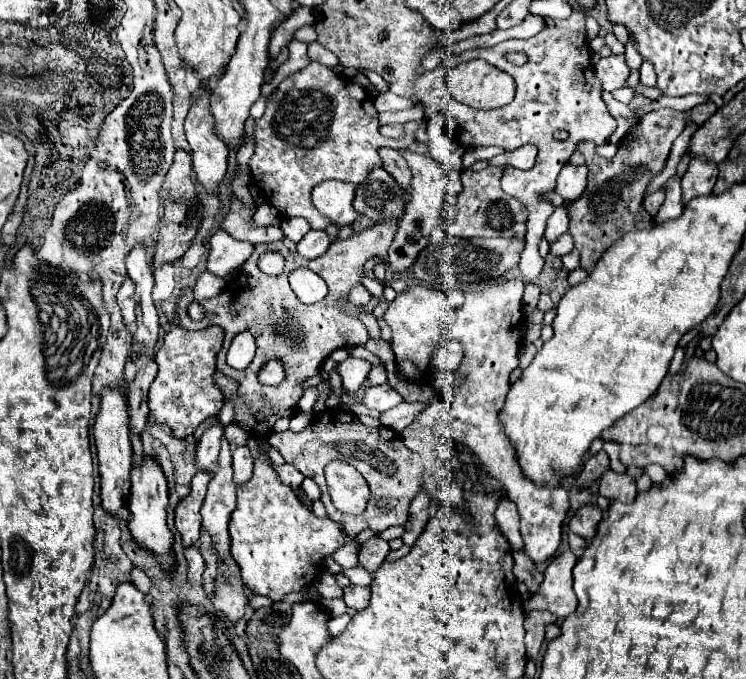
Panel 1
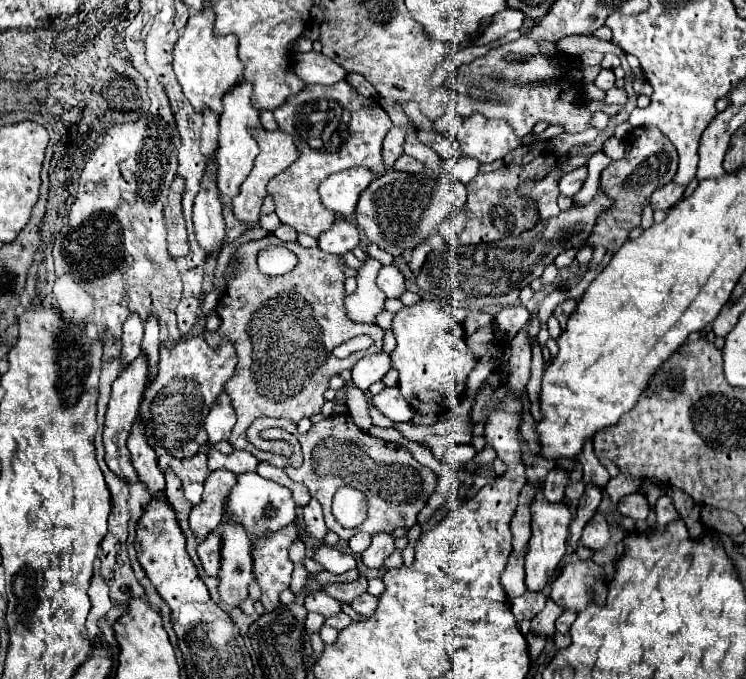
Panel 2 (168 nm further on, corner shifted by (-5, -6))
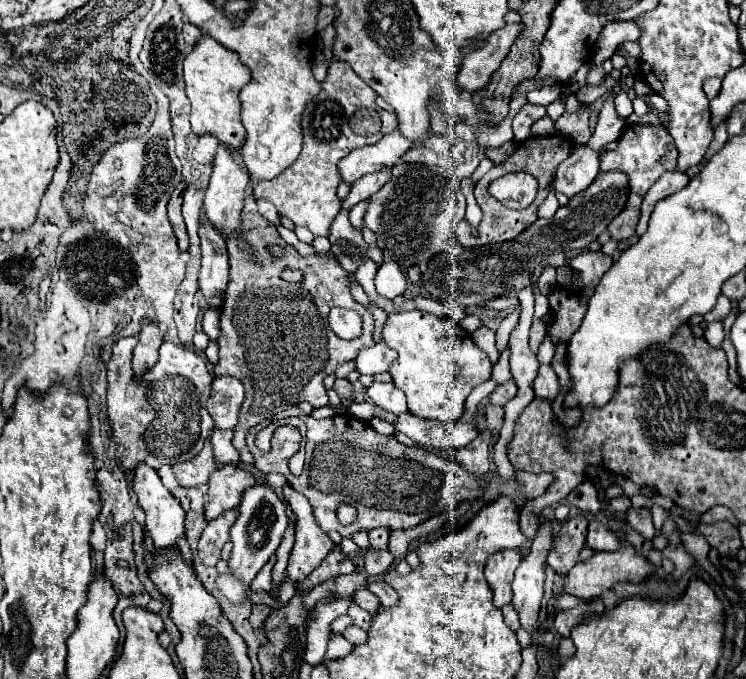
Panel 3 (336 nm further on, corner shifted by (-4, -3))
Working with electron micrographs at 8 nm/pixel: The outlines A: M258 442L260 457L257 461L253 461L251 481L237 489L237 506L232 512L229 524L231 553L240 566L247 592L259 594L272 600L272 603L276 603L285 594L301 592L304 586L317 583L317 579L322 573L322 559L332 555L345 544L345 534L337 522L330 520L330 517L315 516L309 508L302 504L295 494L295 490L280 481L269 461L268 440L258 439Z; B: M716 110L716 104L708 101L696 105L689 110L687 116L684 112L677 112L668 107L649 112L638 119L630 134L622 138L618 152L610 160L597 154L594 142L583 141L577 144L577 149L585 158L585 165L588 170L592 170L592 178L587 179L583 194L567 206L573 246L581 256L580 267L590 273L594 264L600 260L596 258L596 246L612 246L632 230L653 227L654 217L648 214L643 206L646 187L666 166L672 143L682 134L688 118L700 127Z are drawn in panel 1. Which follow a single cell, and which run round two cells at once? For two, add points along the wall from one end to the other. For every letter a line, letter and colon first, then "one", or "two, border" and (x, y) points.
A: one
B: one

